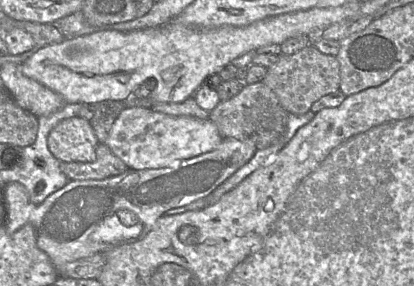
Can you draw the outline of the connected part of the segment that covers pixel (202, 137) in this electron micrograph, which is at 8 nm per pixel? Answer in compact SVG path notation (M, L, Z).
M141 106L126 107L114 121L104 142L129 169L157 169L171 166L175 160L189 159L216 149L223 137L209 119L170 116Z

